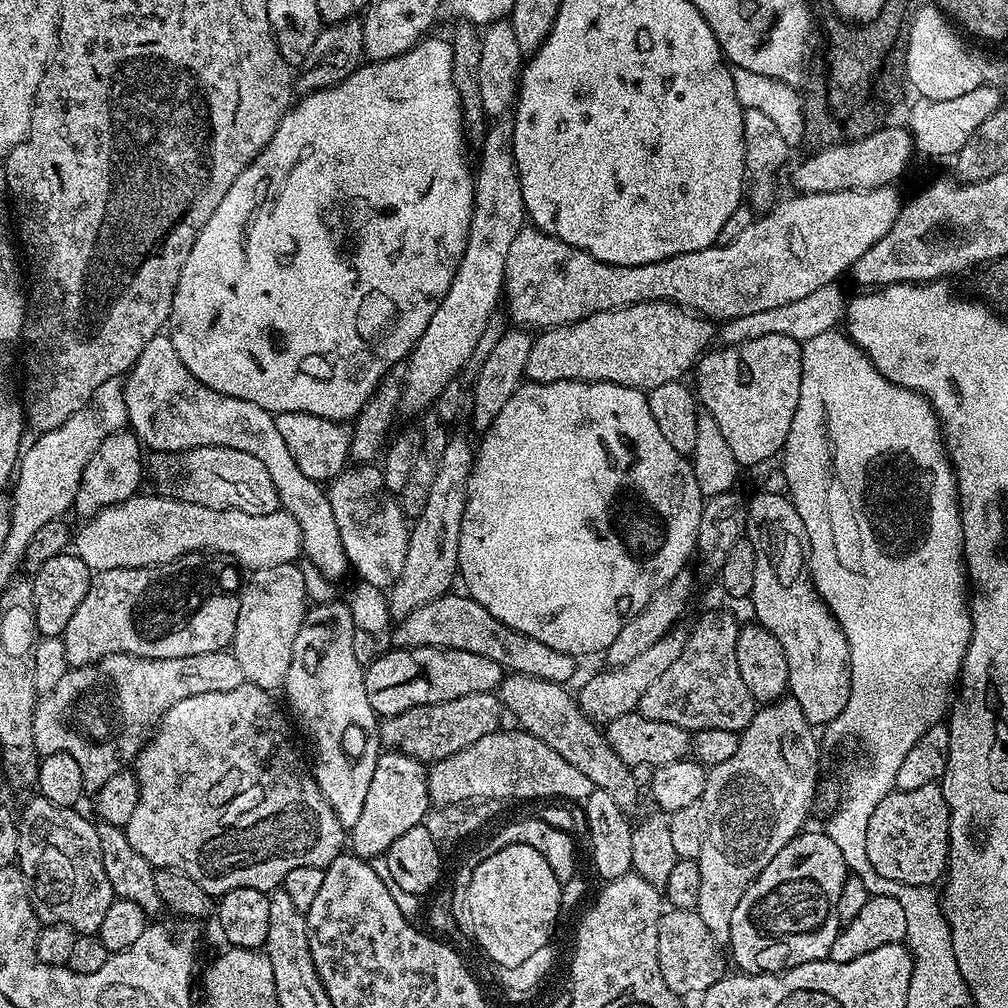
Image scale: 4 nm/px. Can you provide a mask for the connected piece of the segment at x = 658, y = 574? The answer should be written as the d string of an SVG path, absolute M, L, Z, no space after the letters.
M587 380L521 383L481 436L484 437L480 444L478 440L476 461L468 479L468 497L458 542L458 576L468 587L467 595L501 623L552 646L554 650L575 658L588 656L591 652L603 653L617 637L618 630L642 611L660 587L686 568L691 556L693 559L706 496L700 493L702 485L694 482L691 459L680 456L678 450L666 442L662 430L658 430L658 422L654 422L654 414L650 414L648 397L641 389Z

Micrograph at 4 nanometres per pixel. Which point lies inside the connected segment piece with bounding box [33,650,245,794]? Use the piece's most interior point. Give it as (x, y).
(99, 713)

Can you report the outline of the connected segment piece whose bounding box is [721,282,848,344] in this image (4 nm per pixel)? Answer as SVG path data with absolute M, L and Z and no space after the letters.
M836 282L820 286L811 294L788 302L781 306L770 307L769 310L754 311L725 321L721 325L723 343L740 344L746 340L764 337L766 334L783 334L801 342L817 337L818 334L833 331L845 319L847 313L847 297L844 296L840 284Z

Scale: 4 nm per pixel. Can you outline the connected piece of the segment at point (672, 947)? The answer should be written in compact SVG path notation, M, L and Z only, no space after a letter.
M672 908L661 915L658 922L658 966L666 986L677 996L687 997L687 992L703 994L721 980L726 972L726 956L720 953L720 948L710 930L706 930L706 922L702 922L695 910Z

